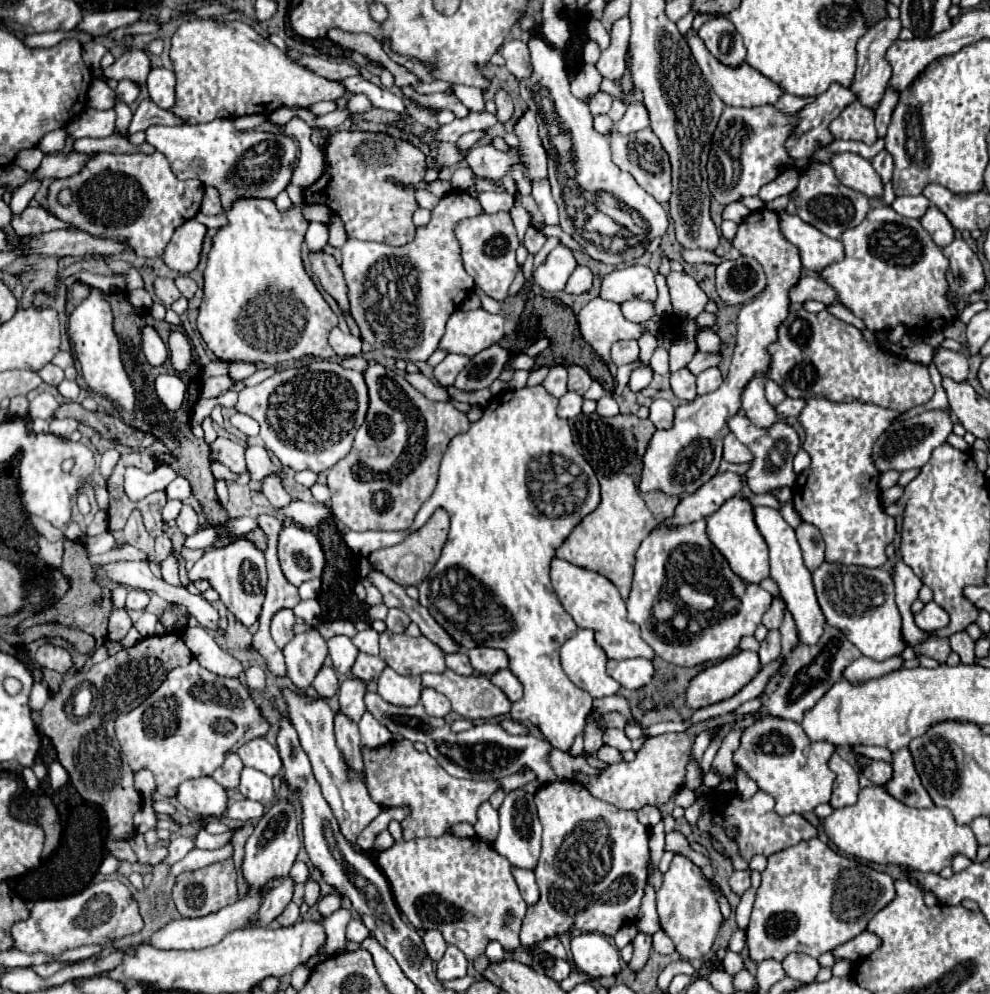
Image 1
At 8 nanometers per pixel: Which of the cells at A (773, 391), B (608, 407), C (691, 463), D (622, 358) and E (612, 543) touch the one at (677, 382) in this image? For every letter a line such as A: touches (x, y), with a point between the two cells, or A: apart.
A: apart
B: apart
C: touches (690, 401)
D: apart
E: apart

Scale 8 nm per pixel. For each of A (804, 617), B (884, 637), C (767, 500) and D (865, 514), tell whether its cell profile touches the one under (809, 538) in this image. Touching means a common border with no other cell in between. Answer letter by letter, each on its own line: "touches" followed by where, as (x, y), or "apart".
A: touches (801, 552)
B: touches (818, 567)
C: apart
D: touches (821, 536)

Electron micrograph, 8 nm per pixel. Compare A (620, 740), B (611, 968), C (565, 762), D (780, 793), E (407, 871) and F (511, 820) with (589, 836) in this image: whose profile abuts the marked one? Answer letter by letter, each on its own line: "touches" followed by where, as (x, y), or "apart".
A: apart
B: touches (596, 932)
C: touches (564, 779)
D: apart
E: touches (521, 927)
F: touches (541, 830)

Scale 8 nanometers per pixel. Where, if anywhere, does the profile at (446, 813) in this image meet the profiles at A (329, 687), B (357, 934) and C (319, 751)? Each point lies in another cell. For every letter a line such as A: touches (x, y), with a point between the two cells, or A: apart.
A: apart
B: apart
C: touches (371, 795)

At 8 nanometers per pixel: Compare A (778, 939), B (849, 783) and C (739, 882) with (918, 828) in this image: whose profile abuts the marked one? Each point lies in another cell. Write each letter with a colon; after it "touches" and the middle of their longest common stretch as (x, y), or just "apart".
A: touches (856, 858)
B: touches (850, 804)
C: apart

